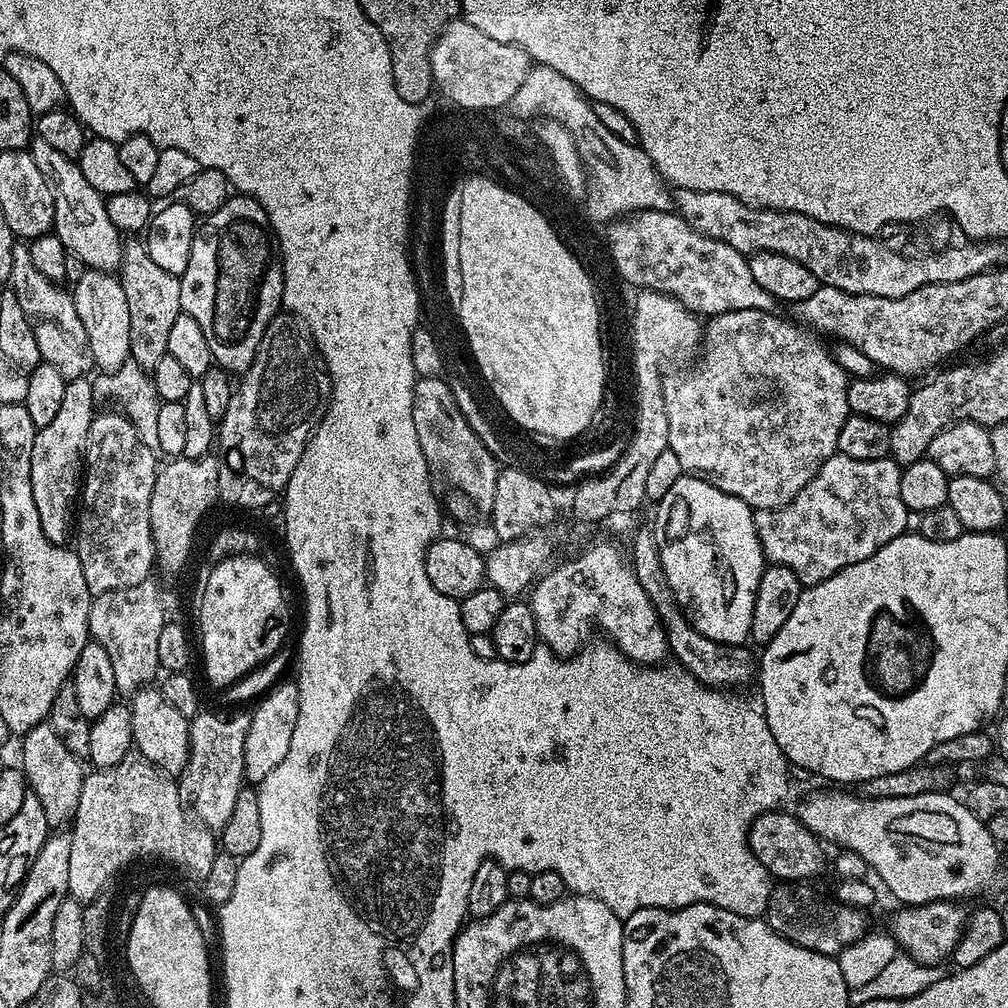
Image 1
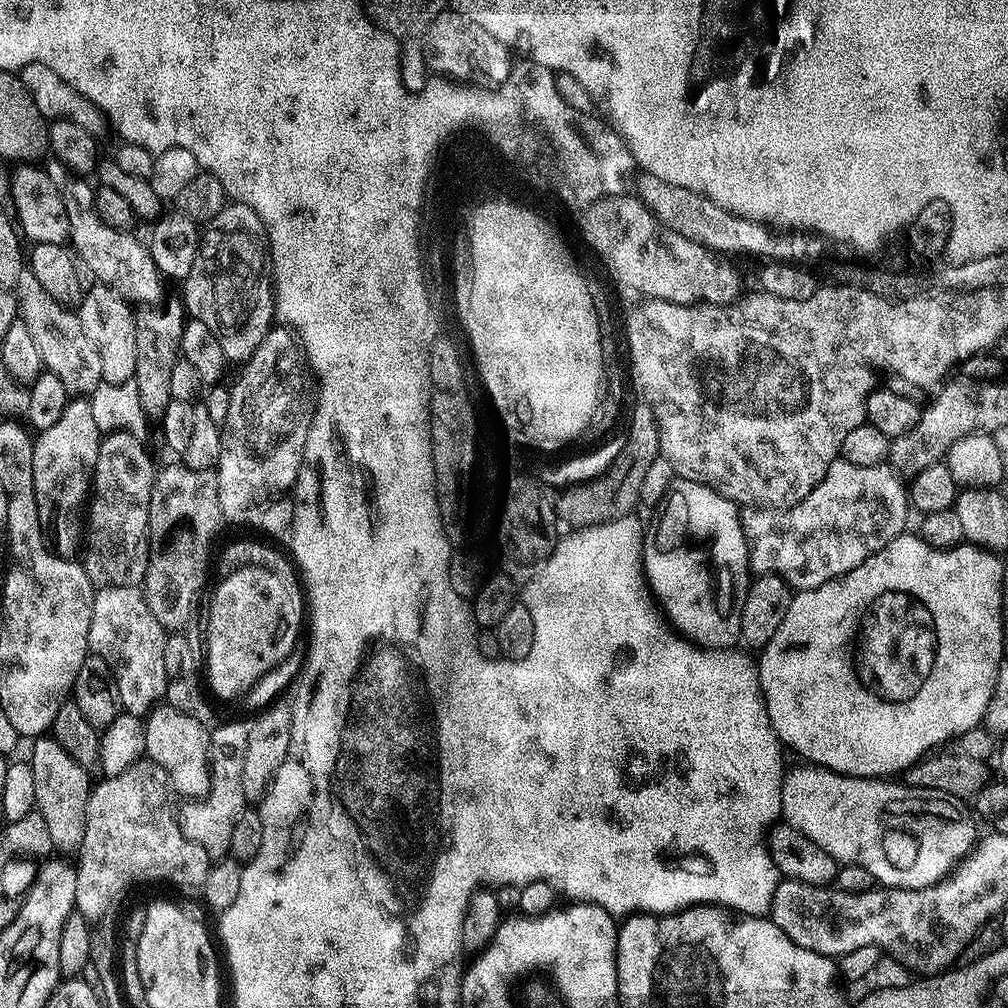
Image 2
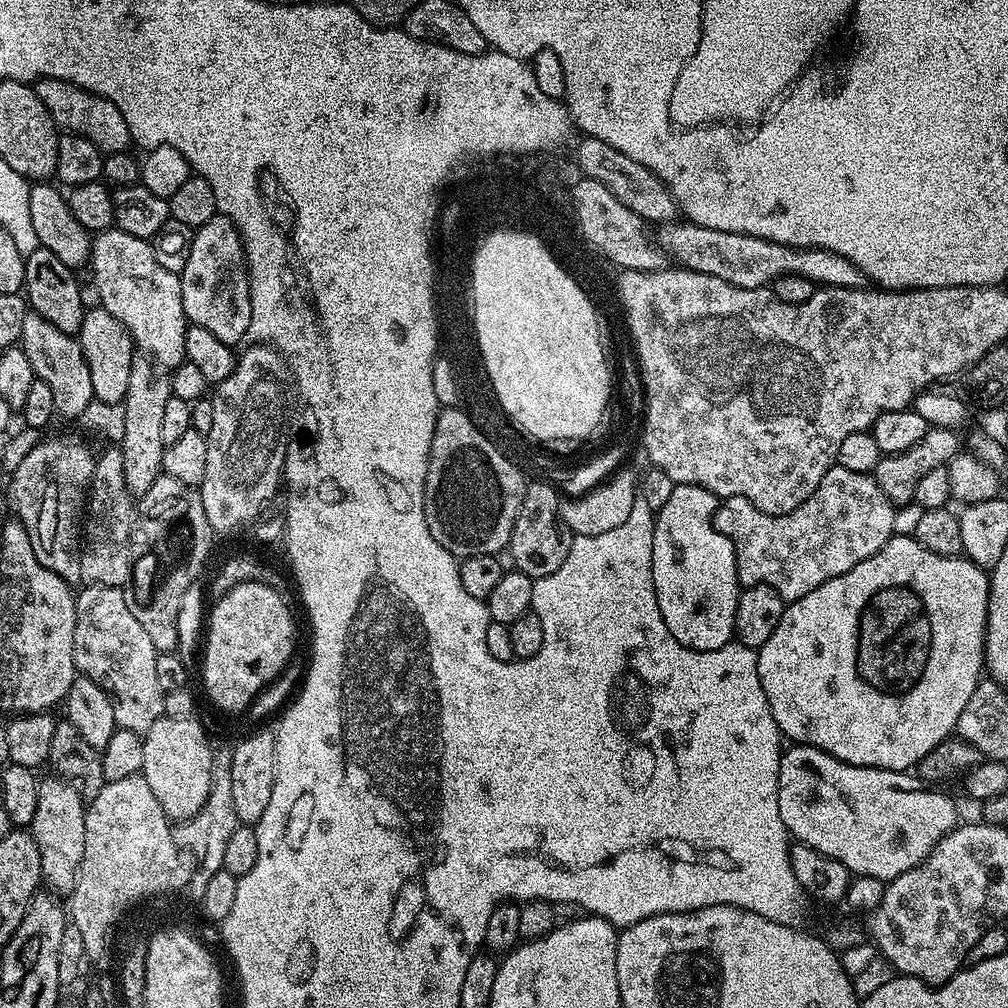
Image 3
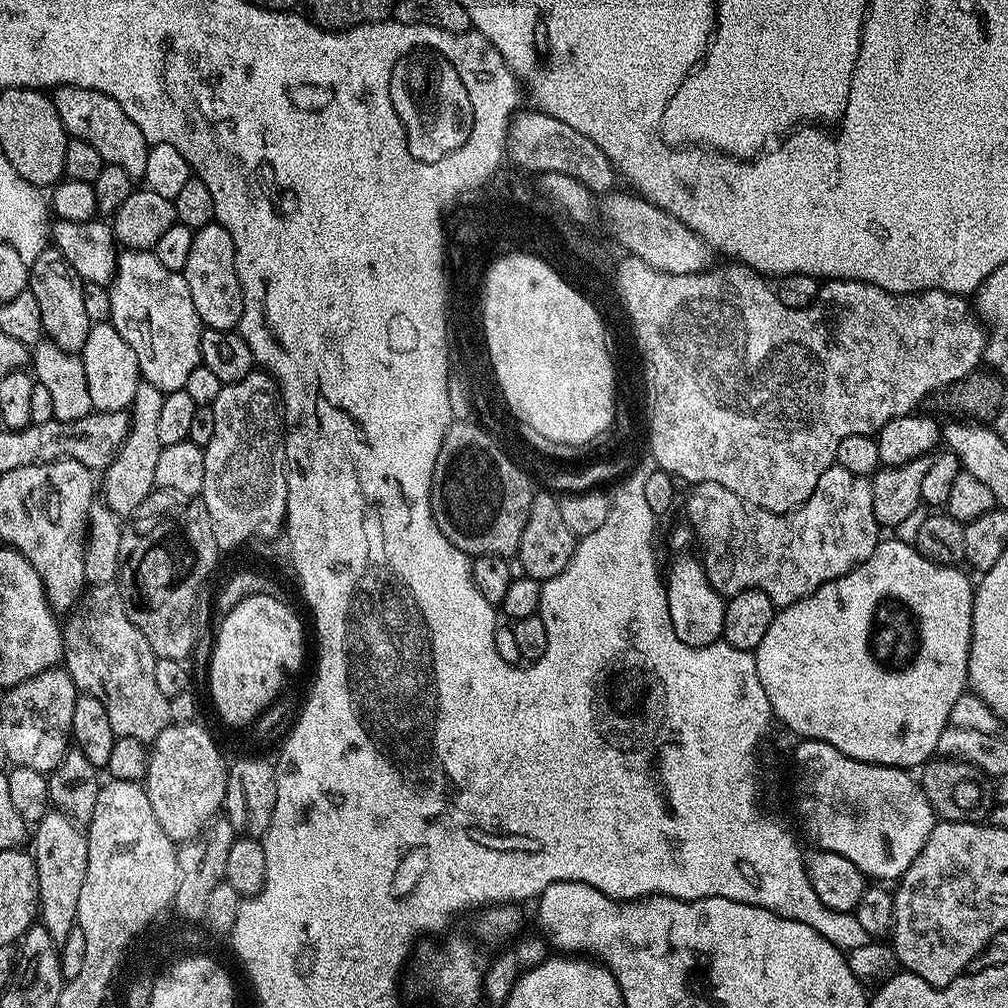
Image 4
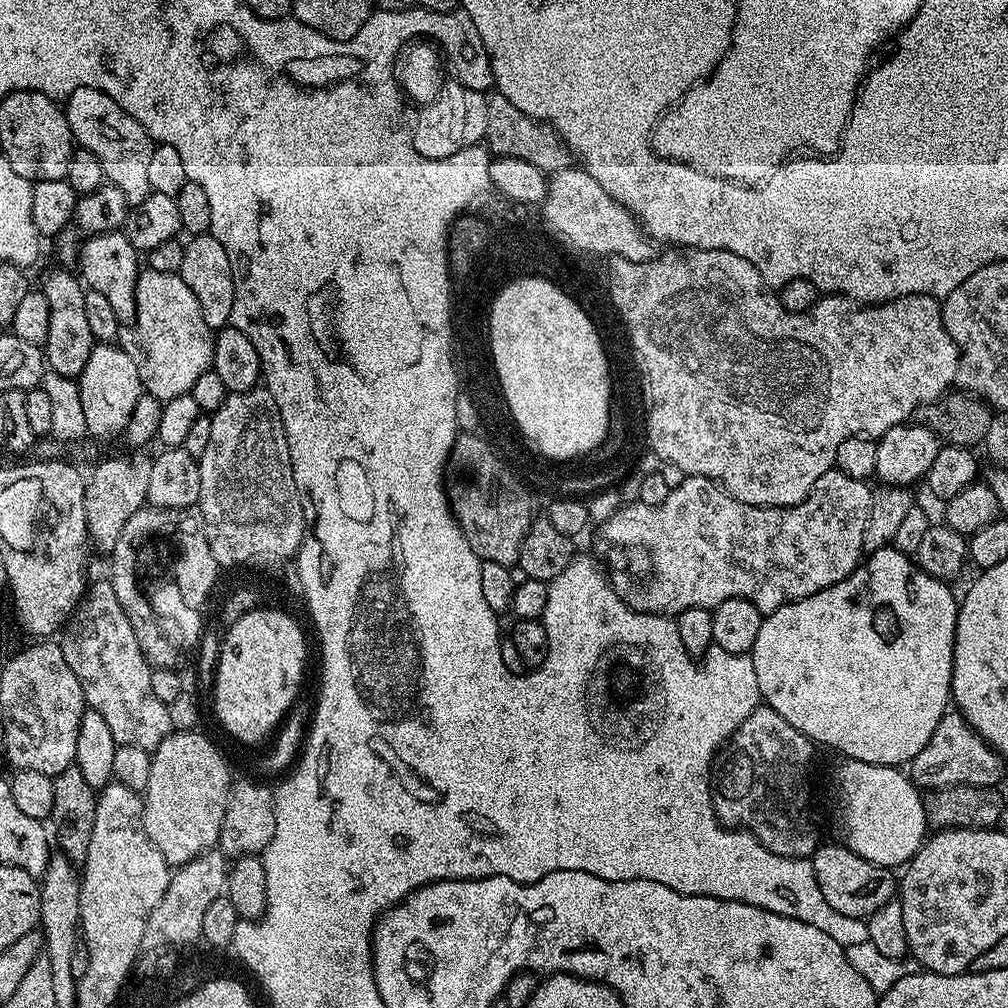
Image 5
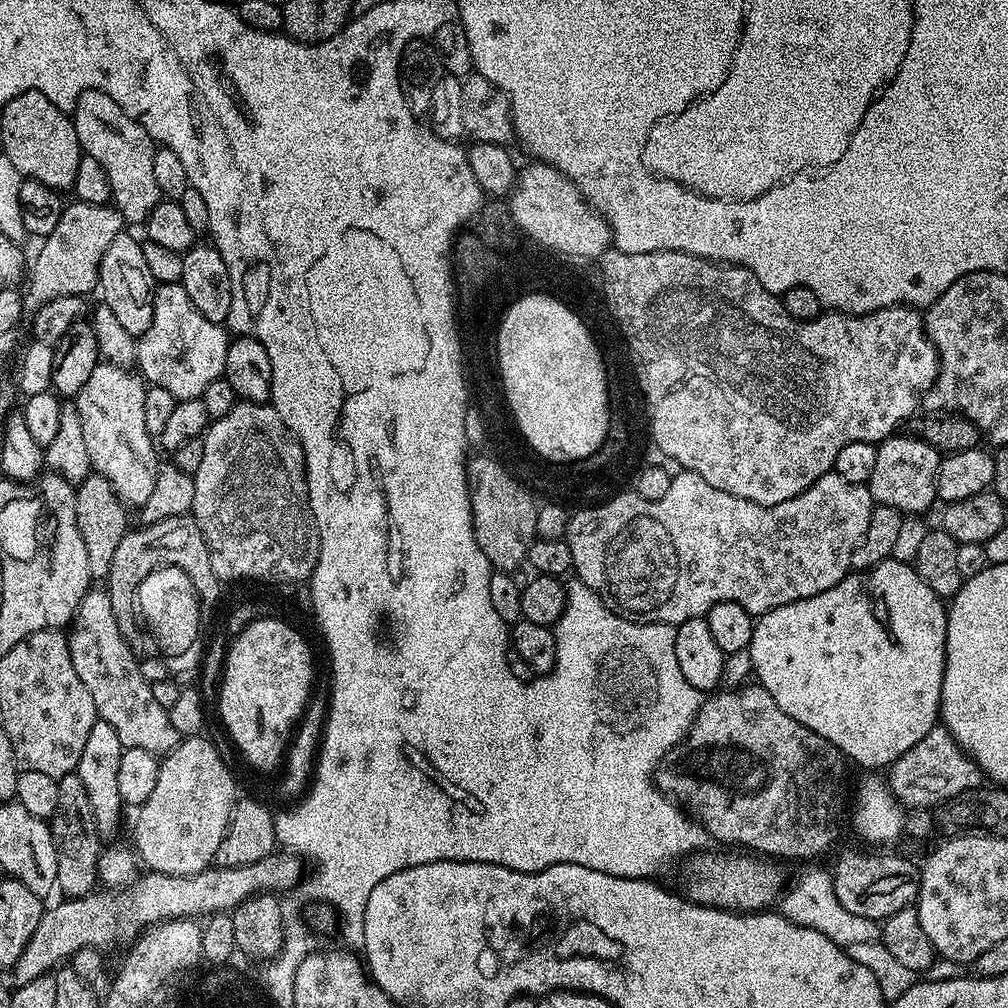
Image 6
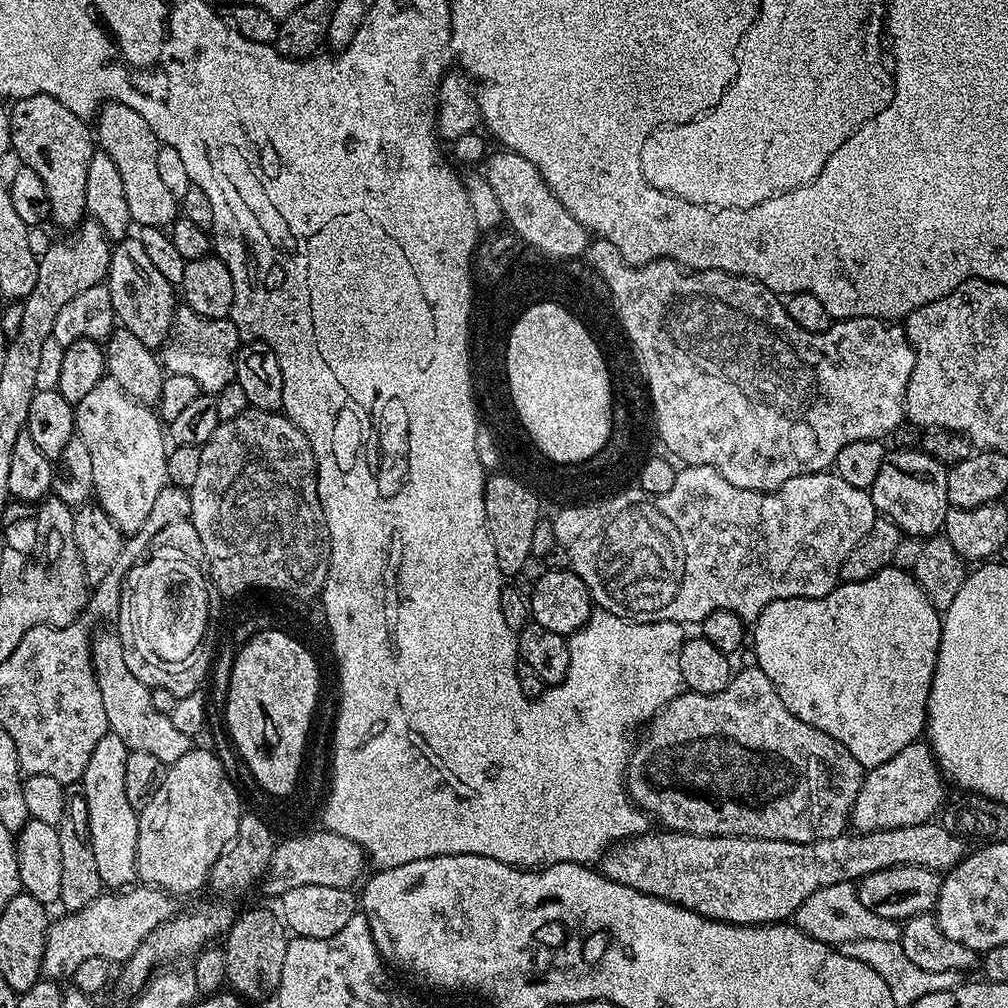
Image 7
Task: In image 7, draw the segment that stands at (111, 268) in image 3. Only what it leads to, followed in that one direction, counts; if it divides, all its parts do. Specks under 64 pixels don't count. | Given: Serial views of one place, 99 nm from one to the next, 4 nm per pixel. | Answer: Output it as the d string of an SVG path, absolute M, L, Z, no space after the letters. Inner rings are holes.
M180 306L175 311L168 339L159 349L158 359L165 373L194 378L201 393L215 394L222 390L222 386L231 384L236 379L236 351L242 343L240 336L241 329L231 319L202 318L202 314L194 314L194 310Z

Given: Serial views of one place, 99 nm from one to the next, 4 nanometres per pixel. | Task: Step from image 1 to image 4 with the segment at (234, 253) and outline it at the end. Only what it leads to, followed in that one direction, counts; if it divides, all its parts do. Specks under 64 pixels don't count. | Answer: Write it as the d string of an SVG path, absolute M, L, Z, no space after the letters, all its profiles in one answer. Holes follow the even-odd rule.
M211 222L193 231L183 274L186 286L190 286L190 298L194 298L194 310L198 310L204 328L227 332L239 329L244 295L236 273L234 242L221 224Z

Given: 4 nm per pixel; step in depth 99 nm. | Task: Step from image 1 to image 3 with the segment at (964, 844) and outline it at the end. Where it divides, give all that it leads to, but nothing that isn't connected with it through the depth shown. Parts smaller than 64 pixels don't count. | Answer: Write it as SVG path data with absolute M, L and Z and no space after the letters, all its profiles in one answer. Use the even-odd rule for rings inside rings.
M797 744L785 747L780 753L780 773L778 774L778 814L782 814L782 822L786 826L789 837L793 841L810 846L838 862L842 862L848 867L848 871L856 876L873 876L885 882L894 879L896 876L906 874L906 870L921 864L936 848L936 843L957 827L956 804L948 796L943 796L940 792L927 792L924 788L892 788L893 773L881 768L867 768L866 766L854 766L834 758L828 752L823 752L820 748L815 748L812 744Z

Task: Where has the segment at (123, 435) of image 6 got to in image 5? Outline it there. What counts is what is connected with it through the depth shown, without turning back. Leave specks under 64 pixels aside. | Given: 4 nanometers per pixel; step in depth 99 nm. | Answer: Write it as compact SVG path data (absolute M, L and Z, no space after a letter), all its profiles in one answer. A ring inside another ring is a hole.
M100 342L95 345L86 361L84 373L78 377L80 393L82 394L82 411L86 414L86 426L88 427L88 436L117 436L123 433L128 419L134 414L134 406L142 394L142 385L138 366L134 366L134 358L126 354L124 349L112 342Z

